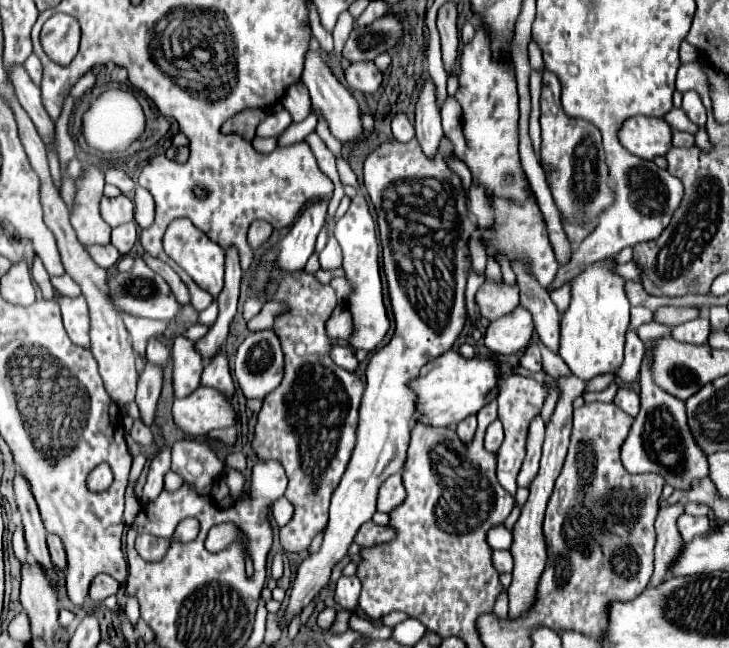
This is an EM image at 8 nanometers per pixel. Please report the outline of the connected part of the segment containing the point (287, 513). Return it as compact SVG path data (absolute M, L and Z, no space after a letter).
M281 497L281 499L277 499L277 501L273 503L271 511L273 511L273 519L277 521L277 525L283 527L283 525L289 523L289 519L291 519L291 515L293 515L293 505L291 505L285 497Z

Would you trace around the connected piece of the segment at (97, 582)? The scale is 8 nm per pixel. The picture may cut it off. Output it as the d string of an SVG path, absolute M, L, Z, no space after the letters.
M101 573L101 575L97 575L97 577L93 579L91 589L89 589L89 597L91 597L93 601L103 601L103 599L107 599L109 595L117 595L117 591L119 591L119 583L117 583L111 575Z

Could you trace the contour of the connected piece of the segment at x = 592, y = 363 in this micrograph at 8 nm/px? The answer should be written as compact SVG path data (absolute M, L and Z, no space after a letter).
M603 261L575 277L571 281L573 301L565 317L561 317L559 355L571 373L583 381L603 373L615 373L623 363L625 333L629 329L629 299L623 289L623 279L613 273L613 267L613 261Z

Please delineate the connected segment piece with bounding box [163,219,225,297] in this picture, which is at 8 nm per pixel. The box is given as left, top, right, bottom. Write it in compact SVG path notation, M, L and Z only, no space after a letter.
M175 219L163 237L165 253L181 267L185 269L191 279L205 291L209 291L213 297L217 297L223 289L223 263L225 263L225 251L213 243L201 229L197 229L189 219Z

